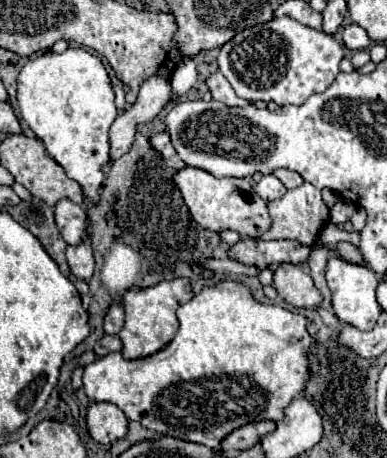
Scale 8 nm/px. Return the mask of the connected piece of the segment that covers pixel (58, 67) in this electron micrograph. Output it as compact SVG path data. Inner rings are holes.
M82 47L38 55L20 69L16 97L22 119L44 143L52 159L64 167L70 179L82 185L86 197L98 199L98 189L104 181L102 165L110 161L108 129L118 115L112 83L102 59Z

